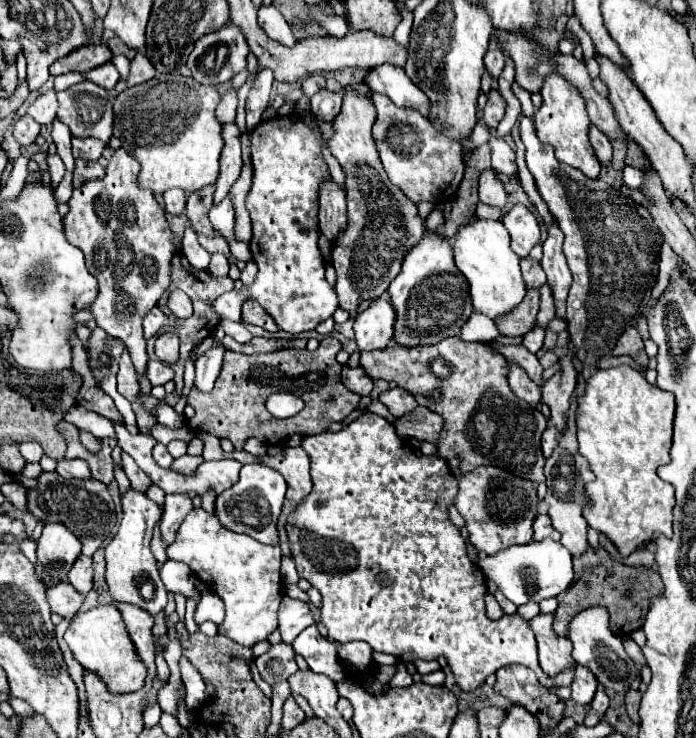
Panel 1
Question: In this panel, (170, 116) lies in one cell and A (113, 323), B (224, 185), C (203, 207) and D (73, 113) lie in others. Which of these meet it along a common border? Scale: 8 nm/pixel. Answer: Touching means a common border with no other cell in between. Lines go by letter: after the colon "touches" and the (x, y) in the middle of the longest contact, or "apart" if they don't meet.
A: touches (139, 170)
B: touches (219, 154)
C: touches (200, 189)
D: touches (112, 115)

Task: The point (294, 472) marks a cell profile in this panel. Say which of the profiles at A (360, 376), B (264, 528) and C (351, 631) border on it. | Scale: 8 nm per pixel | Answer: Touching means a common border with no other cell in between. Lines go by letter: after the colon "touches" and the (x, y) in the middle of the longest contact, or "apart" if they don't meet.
A: apart
B: touches (279, 473)
C: touches (310, 472)

